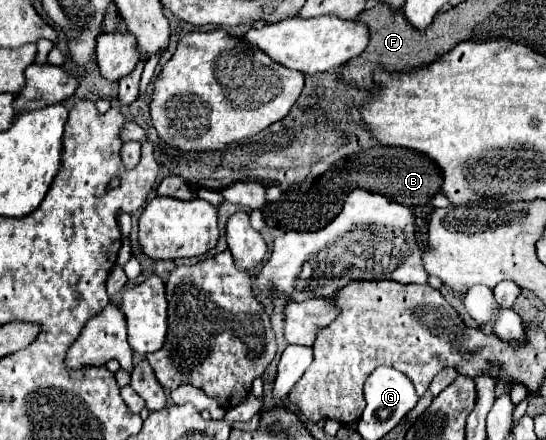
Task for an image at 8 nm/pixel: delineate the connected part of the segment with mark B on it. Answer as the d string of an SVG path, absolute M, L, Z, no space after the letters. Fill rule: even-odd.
M373 146L361 150L359 154L343 158L339 164L335 164L333 170L325 172L315 180L303 180L291 184L275 204L263 210L263 216L267 226L277 226L285 230L319 230L325 228L339 214L339 210L343 208L343 200L351 190L365 188L389 196L405 206L411 206L417 218L417 232L425 234L429 226L429 216L435 210L429 202L437 192L441 192L441 184L443 184L443 174L439 166L425 154L407 148Z

